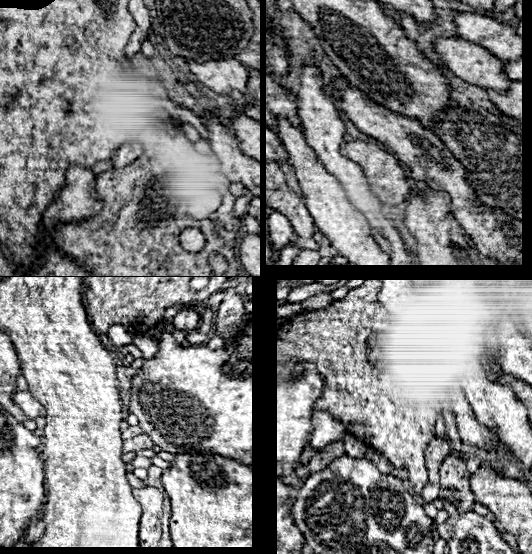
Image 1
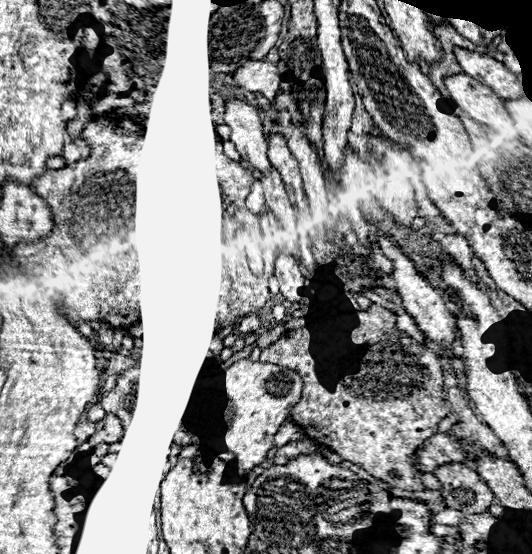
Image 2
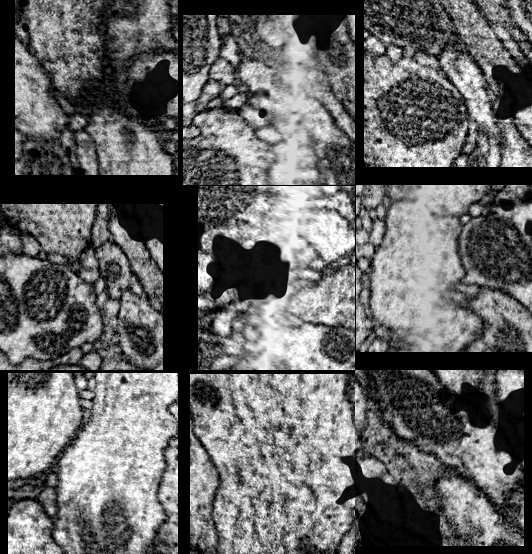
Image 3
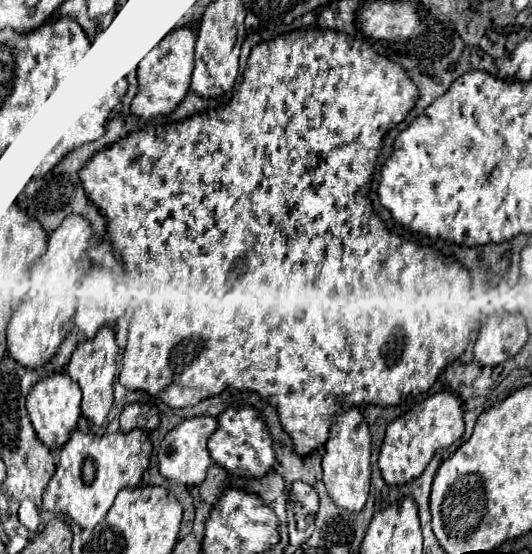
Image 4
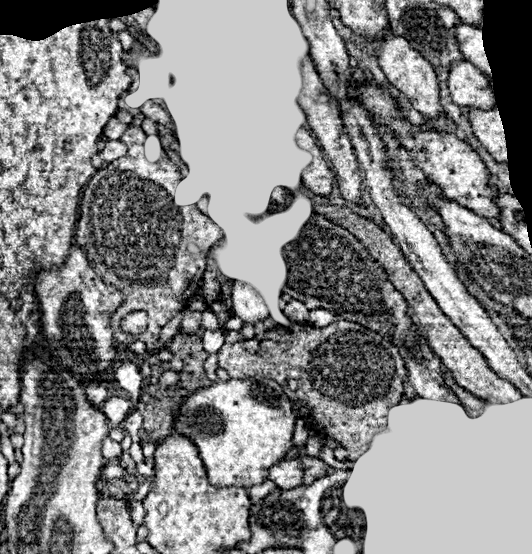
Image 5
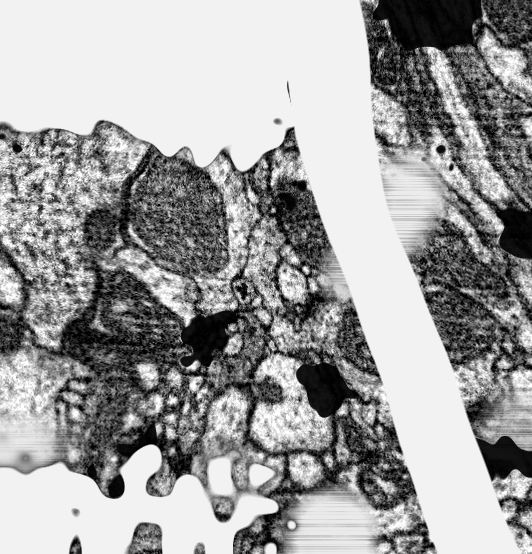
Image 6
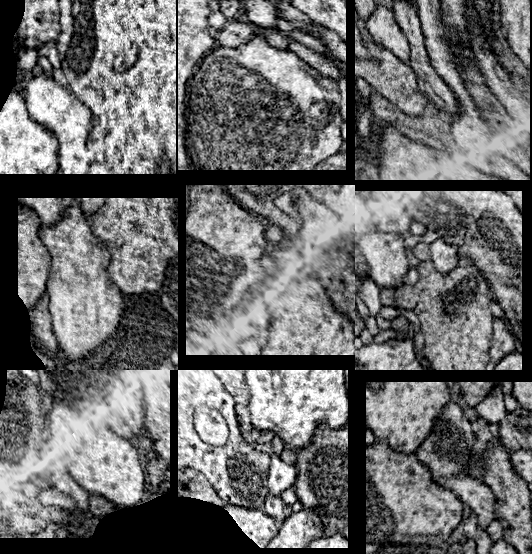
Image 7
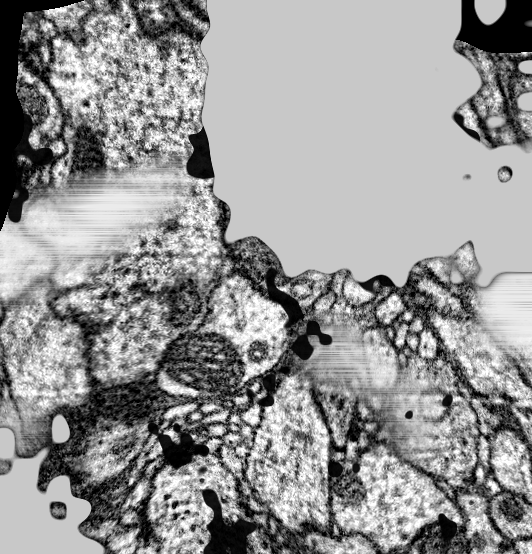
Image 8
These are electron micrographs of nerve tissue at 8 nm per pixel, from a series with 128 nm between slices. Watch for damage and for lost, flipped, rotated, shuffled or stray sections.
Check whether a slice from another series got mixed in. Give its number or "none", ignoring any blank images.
4

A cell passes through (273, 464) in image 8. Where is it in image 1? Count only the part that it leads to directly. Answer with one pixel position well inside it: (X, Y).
(220, 530)

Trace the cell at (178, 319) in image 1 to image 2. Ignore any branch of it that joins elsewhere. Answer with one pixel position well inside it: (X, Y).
(249, 325)

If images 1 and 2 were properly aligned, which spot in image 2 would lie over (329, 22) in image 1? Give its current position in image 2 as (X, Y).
(349, 22)

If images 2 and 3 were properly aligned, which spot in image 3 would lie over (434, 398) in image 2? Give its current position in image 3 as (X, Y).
(452, 134)

